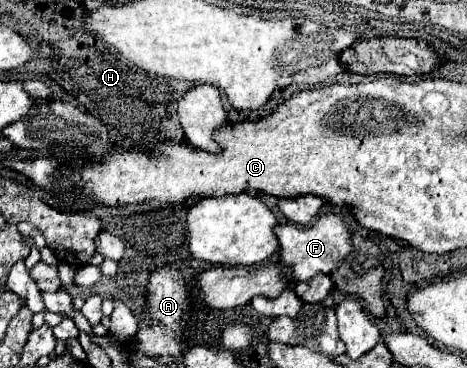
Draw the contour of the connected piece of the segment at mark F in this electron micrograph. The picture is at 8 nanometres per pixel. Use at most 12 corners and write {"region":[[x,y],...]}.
{"region":[[334,213],[312,227],[274,233],[280,271],[292,281],[328,275],[350,253],[350,229]]}

